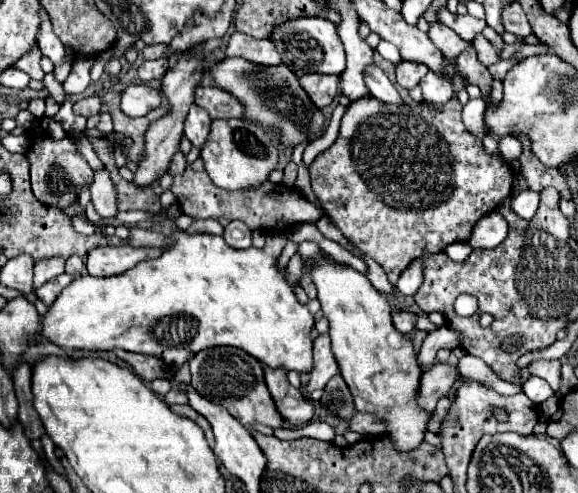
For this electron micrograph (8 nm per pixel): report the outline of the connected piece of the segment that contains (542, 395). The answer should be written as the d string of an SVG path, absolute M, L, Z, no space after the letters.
M530 377L526 383L524 383L524 393L536 403L540 405L542 401L546 401L550 395L554 395L554 391L550 389L550 385L546 381L542 381L540 377Z

